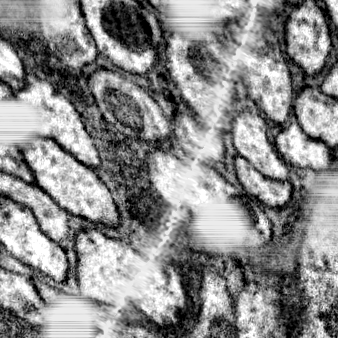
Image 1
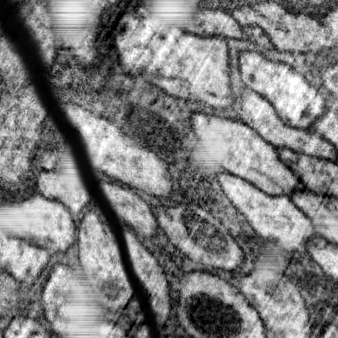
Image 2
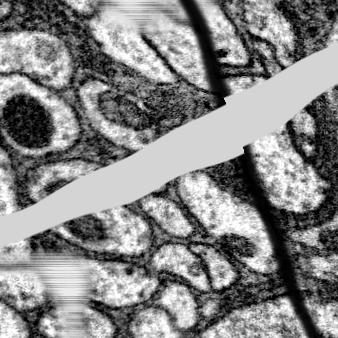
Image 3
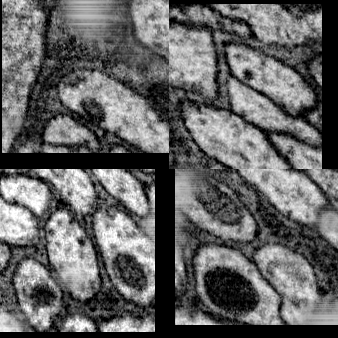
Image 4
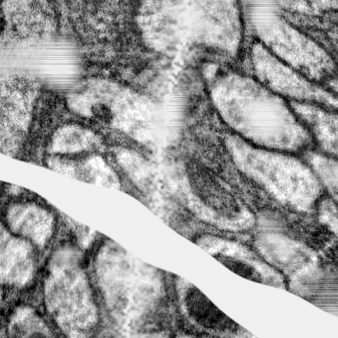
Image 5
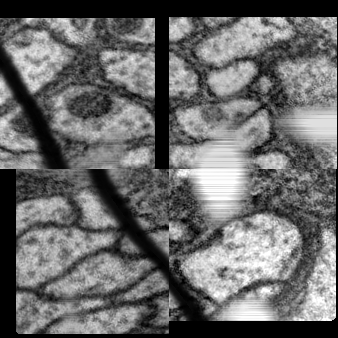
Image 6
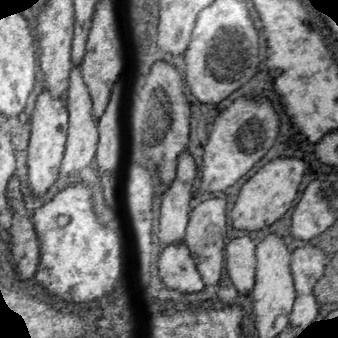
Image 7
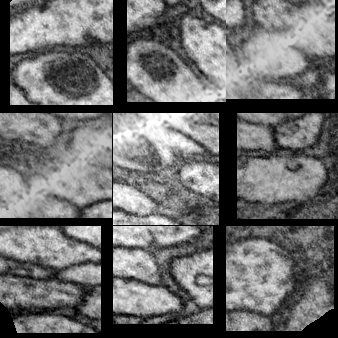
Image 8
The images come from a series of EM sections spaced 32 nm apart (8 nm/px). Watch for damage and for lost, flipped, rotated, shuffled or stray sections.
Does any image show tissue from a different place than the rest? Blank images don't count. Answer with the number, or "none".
none

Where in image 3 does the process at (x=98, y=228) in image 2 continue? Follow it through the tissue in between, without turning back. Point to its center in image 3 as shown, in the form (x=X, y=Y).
(x=117, y=283)

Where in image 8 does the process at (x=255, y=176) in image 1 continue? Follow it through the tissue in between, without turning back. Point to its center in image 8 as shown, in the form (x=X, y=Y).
(x=302, y=131)

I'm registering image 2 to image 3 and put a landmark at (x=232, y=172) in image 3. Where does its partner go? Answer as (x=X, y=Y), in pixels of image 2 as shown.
(x=157, y=136)

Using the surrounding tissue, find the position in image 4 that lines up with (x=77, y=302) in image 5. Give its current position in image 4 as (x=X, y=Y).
(x=79, y=255)

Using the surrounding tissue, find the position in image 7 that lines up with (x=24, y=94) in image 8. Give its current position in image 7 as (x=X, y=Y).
(x=203, y=11)

